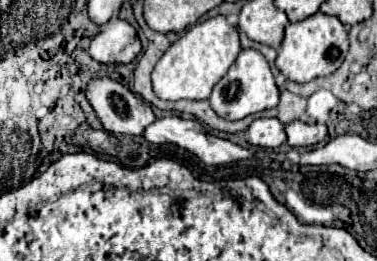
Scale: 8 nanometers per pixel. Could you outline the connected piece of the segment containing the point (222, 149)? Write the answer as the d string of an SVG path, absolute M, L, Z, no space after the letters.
M169 115L169 117L161 117L161 119L155 119L153 125L145 127L145 133L143 137L149 141L149 143L155 143L155 145L161 145L161 143L173 143L181 149L187 149L191 153L195 153L203 163L207 165L225 165L225 163L231 163L231 161L239 161L239 159L249 159L251 157L251 151L227 141L227 139L219 139L215 135L211 135L207 131L207 127L195 119L181 119L177 115Z

